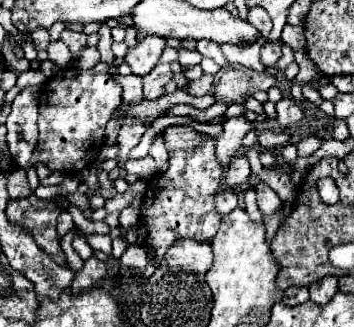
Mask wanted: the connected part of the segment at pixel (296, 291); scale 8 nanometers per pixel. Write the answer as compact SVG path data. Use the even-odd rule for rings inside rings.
M300 287L286 289L286 295L284 295L284 299L282 299L282 303L290 305L290 307L300 305L300 303L304 303L304 301L308 301L308 287L304 287L304 289L300 289Z

